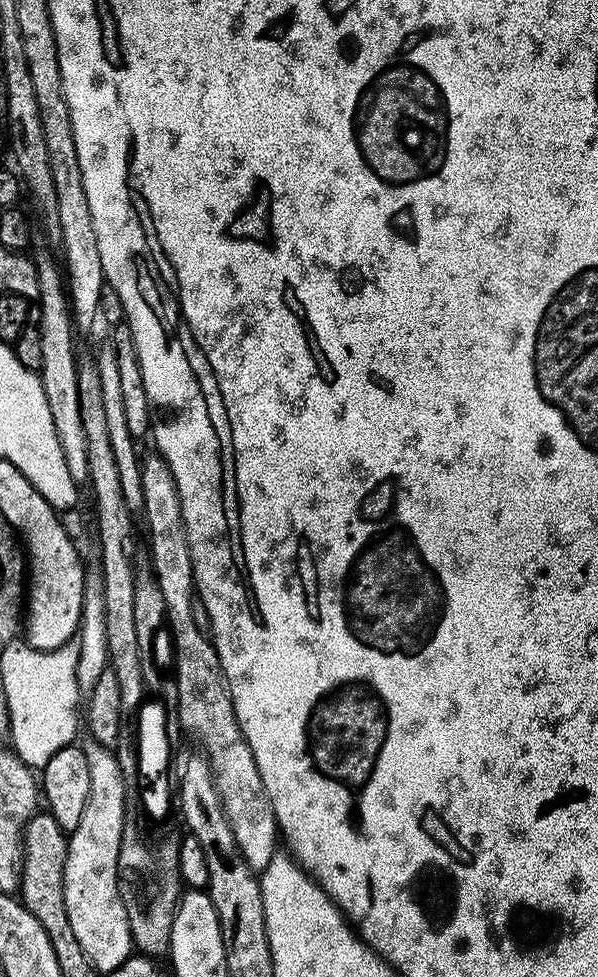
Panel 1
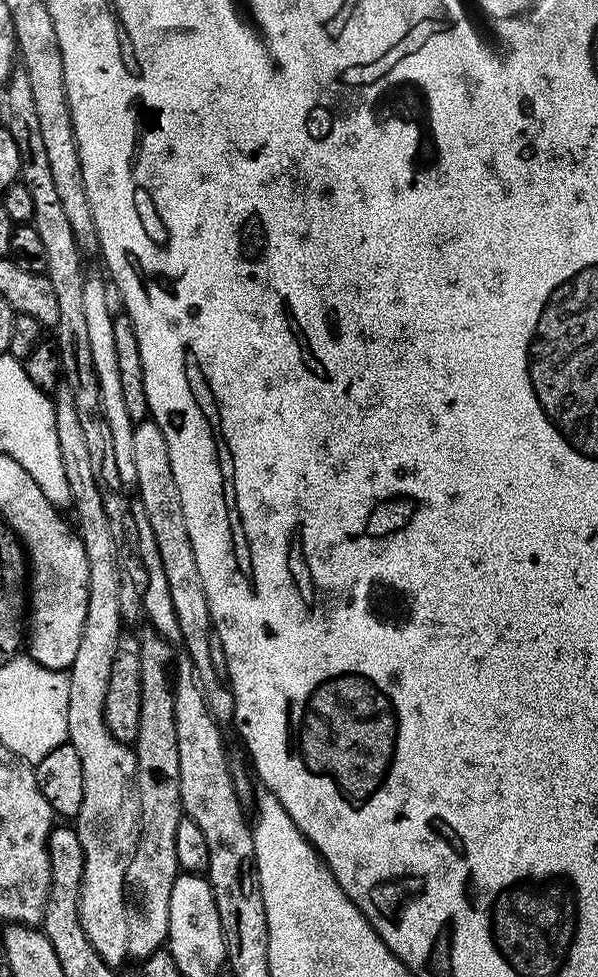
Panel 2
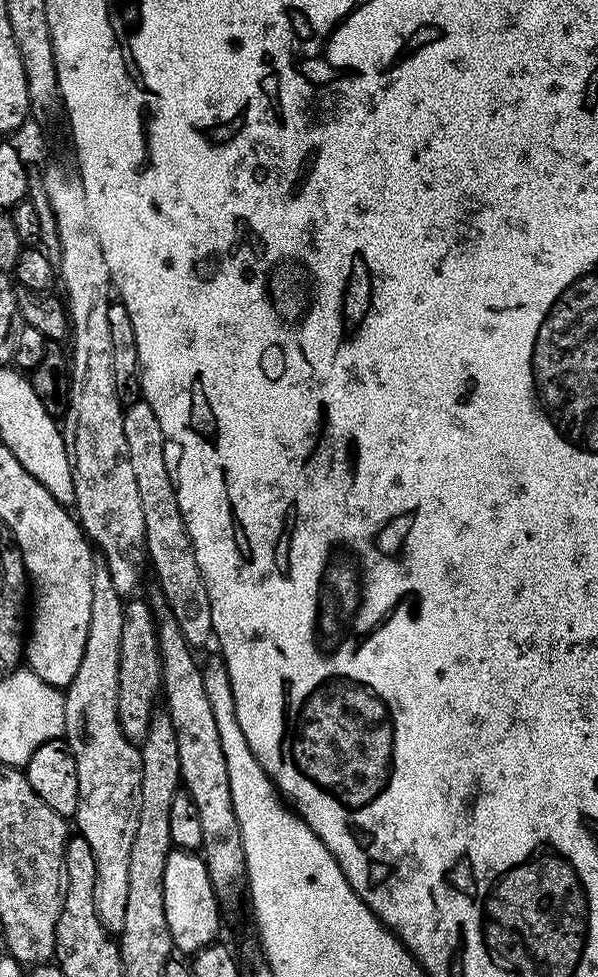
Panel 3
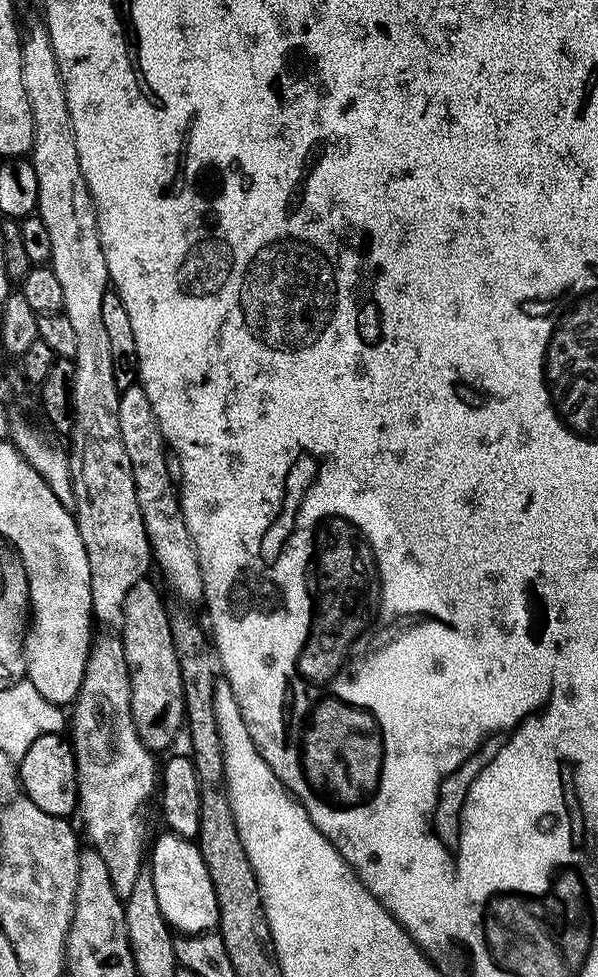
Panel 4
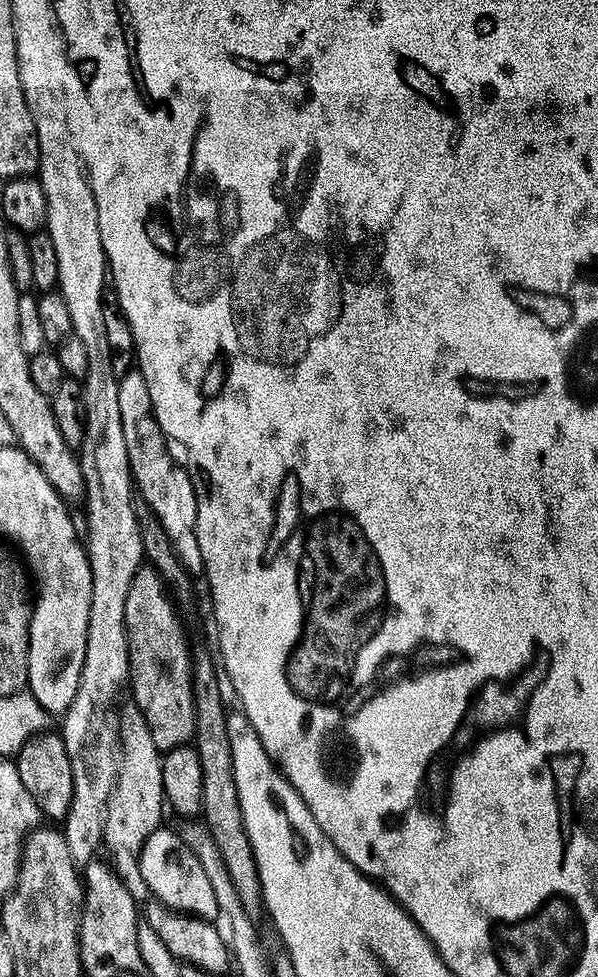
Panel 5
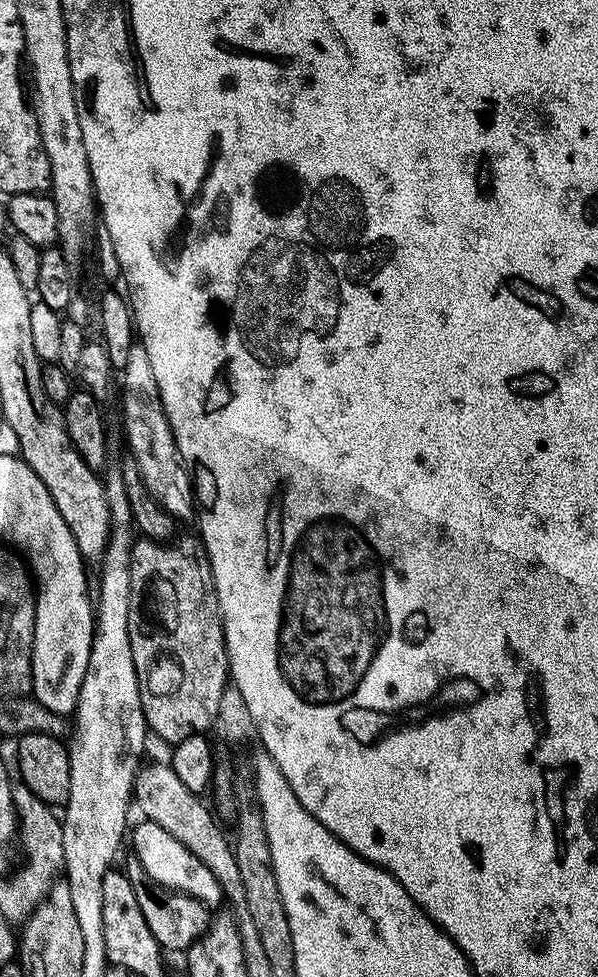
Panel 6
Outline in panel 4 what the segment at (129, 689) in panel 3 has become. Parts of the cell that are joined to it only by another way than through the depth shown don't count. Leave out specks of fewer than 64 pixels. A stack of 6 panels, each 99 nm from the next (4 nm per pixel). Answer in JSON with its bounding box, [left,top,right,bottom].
[118,578,185,754]

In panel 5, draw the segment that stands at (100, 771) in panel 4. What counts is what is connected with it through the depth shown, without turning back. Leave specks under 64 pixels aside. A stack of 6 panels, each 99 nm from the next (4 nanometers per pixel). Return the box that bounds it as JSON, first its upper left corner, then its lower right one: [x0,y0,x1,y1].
[102,702,166,857]

